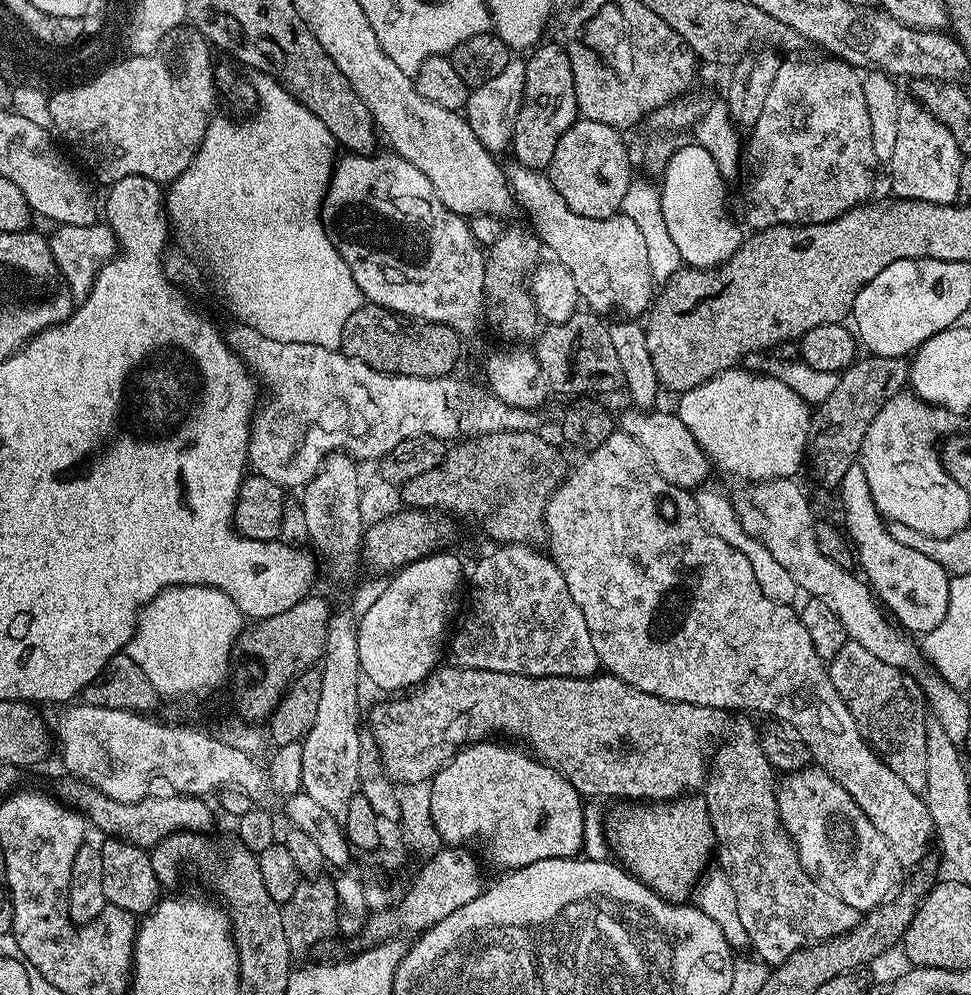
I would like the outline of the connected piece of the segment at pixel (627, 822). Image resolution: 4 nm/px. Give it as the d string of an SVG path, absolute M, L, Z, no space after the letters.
M689 796L635 807L638 809L622 813L608 828L609 847L624 870L669 903L683 903L691 897L715 849L708 807L703 797Z

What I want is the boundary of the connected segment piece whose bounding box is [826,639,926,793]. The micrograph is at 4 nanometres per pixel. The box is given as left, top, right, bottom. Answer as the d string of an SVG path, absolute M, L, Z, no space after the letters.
M850 639L844 643L842 650L838 650L838 654L827 661L826 671L830 682L834 682L834 690L838 690L858 730L864 735L864 741L886 766L890 766L890 770L894 770L894 774L898 774L898 778L902 778L902 782L906 782L906 786L910 786L910 790L923 793L926 786L926 704L915 679L901 668L874 658L870 650Z

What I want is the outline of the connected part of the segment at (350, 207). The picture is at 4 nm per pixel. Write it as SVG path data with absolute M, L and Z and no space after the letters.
M344 154L337 159L332 169L332 180L328 184L328 195L324 198L324 207L320 210L320 221L324 224L324 233L334 242L334 246L342 254L342 258L350 266L350 274L354 274L354 282L358 282L358 290L364 295L365 301L377 304L396 315L407 318L412 322L427 322L429 324L445 324L460 333L461 337L468 338L471 332L476 332L486 320L484 311L484 262L485 249L478 242L474 242L474 234L470 234L470 226L465 217L454 214L446 206L442 206L442 198L434 194L434 186L430 186L430 179L411 165L406 158L395 154L382 156L357 156Z

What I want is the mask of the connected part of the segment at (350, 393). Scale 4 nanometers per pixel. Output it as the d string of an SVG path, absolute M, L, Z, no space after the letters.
M239 322L233 323L232 329L227 329L226 339L231 346L233 352L243 360L244 365L248 367L249 372L253 373L261 385L268 387L268 401L261 403L257 407L252 418L252 433L248 439L248 464L251 471L262 478L270 478L270 482L274 482L279 488L285 490L303 489L304 485L311 482L316 476L316 472L320 469L321 464L326 459L326 454L333 452L346 452L352 457L353 461L361 462L365 460L382 459L386 454L390 454L390 450L394 450L394 446L398 446L398 442L406 442L406 438L418 438L419 436L433 436L445 442L456 442L461 438L479 438L486 434L494 434L495 432L530 432L533 431L532 424L533 413L526 408L515 408L506 402L499 400L497 396L492 395L491 391L479 388L476 384L471 384L468 380L456 380L455 375L450 376L395 376L389 372L379 372L370 366L366 366L366 362L358 362L358 358L350 358L346 353L335 348L323 348L322 346L314 346L310 342L278 342L274 338L266 338L262 334L258 334L258 330L254 330L248 324Z

